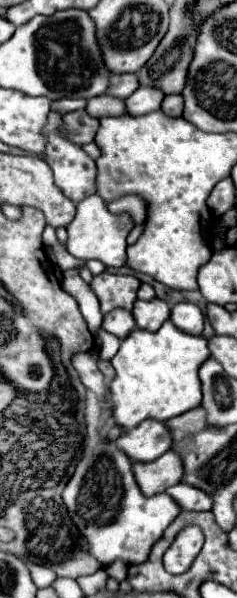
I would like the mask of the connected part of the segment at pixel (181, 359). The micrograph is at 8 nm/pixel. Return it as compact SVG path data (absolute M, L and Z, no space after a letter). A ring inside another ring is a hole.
M170 321L158 331L134 329L120 345L112 359L116 379L110 383L110 399L114 403L114 419L132 429L144 419L168 421L202 403L202 387L198 367L210 357L208 341L202 335L188 335Z

